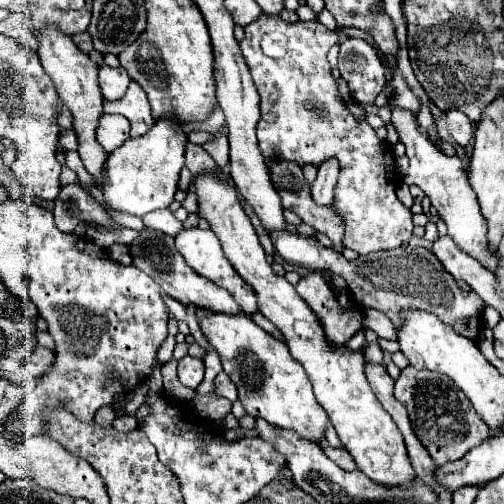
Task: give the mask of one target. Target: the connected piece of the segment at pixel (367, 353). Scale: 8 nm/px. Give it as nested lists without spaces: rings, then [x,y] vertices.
[[[376,342],[374,344],[368,344],[364,348],[364,358],[370,364],[382,364],[382,350],[380,350],[380,346]]]

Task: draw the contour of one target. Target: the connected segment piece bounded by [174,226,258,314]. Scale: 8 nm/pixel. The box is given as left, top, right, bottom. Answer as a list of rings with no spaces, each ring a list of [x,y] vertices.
[[[200,226],[196,228],[182,228],[178,234],[176,234],[176,250],[184,256],[184,260],[188,262],[188,266],[192,270],[196,270],[198,274],[202,274],[204,278],[212,280],[214,284],[226,288],[232,296],[236,296],[236,302],[242,306],[242,310],[246,314],[252,314],[258,310],[256,306],[256,296],[252,294],[252,288],[238,276],[238,272],[232,268],[232,264],[226,260],[224,252],[222,252],[222,246],[220,246],[220,240],[218,236],[212,232],[212,230],[202,230]]]

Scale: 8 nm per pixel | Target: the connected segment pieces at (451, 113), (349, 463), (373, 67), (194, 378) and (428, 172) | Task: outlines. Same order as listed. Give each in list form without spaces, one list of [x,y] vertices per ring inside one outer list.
[[[448,110],[446,122],[448,122],[448,134],[452,136],[452,142],[466,146],[474,132],[474,126],[468,122],[468,118],[460,110]]]
[[[328,448],[326,450],[330,458],[334,458],[334,462],[338,462],[338,466],[342,466],[344,470],[358,470],[354,458],[350,456],[348,450],[338,450],[338,448]]]
[[[360,38],[344,40],[340,44],[338,70],[350,88],[350,98],[356,104],[374,104],[386,78],[382,62],[368,42]]]
[[[184,356],[180,362],[178,362],[178,378],[184,386],[196,390],[204,378],[204,362],[202,358],[190,358],[190,356]]]
[[[390,106],[392,110],[392,124],[406,146],[406,156],[410,160],[410,168],[404,174],[406,184],[416,184],[420,186],[426,196],[430,196],[432,206],[438,210],[440,218],[448,226],[448,236],[472,258],[476,258],[482,266],[488,270],[496,268],[496,254],[488,254],[486,248],[486,226],[484,226],[484,216],[480,214],[480,206],[476,202],[476,196],[472,194],[472,188],[468,186],[468,176],[462,168],[460,158],[448,158],[446,154],[440,154],[440,150],[418,130],[418,120],[416,112],[400,106]]]

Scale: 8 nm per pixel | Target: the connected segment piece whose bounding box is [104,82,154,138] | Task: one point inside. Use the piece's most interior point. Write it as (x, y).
(135, 106)

